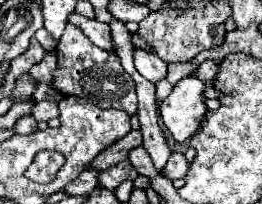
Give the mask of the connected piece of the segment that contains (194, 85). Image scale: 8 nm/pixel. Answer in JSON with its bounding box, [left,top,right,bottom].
[159,77,207,143]

